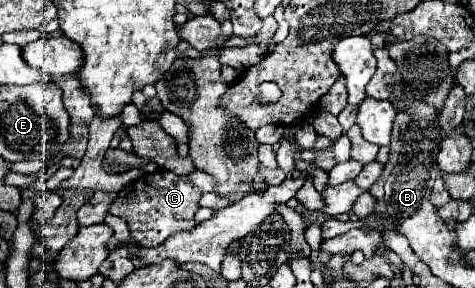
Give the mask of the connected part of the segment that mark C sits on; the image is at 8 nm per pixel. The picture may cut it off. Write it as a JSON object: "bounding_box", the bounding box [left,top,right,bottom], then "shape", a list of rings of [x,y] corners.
{"bounding_box":[109,171,201,247],"shape":[[[157,171],[129,183],[123,191],[119,191],[117,199],[109,207],[109,213],[119,215],[127,221],[137,245],[157,247],[175,231],[195,227],[193,215],[199,209],[199,199],[201,191],[195,189],[185,177],[179,177],[171,171]]]}

